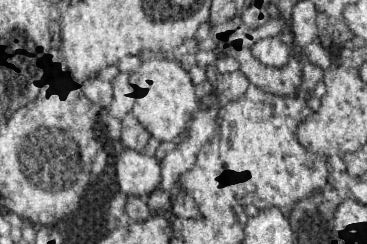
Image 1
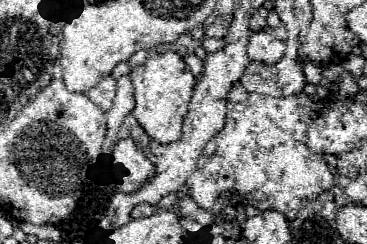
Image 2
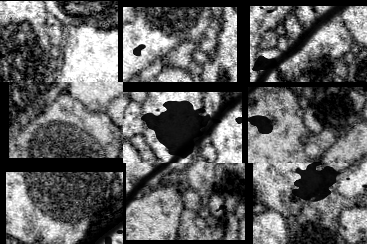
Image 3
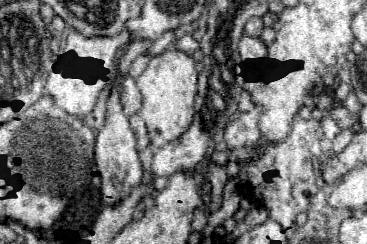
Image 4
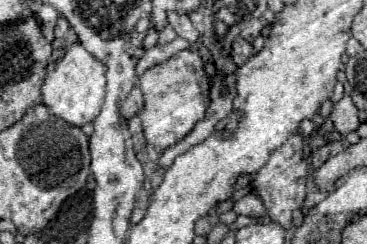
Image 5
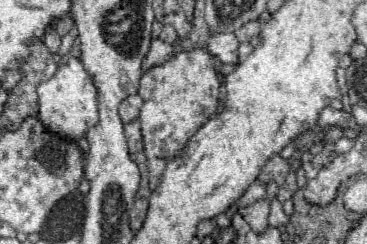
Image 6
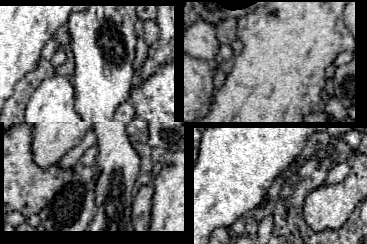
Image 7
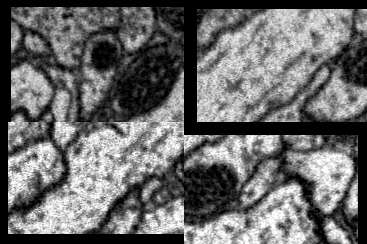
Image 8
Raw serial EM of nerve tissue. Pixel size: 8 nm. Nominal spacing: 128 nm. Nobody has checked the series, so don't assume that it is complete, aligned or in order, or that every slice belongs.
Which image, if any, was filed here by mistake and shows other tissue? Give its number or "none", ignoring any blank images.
8

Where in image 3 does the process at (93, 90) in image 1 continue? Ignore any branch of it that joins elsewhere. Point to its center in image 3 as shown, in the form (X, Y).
(119, 110)

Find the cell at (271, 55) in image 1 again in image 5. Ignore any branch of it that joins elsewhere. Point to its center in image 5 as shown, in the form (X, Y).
(242, 50)

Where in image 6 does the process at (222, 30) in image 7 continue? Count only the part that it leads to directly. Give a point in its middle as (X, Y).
(250, 30)

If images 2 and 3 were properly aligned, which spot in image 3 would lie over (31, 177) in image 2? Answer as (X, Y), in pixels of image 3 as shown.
(49, 202)

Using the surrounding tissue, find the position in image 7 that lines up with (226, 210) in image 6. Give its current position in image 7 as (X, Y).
(239, 215)

